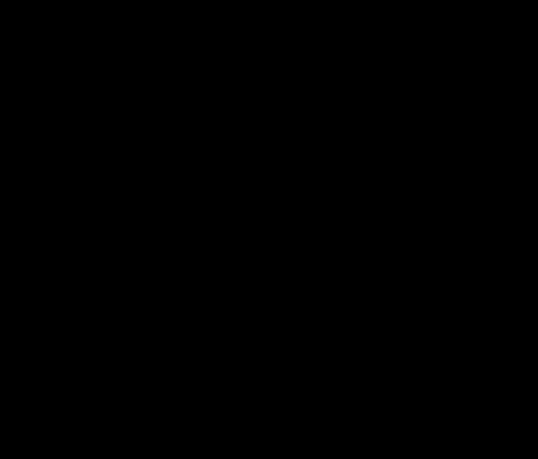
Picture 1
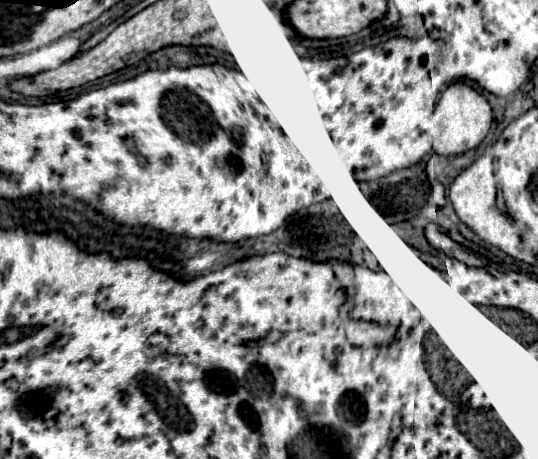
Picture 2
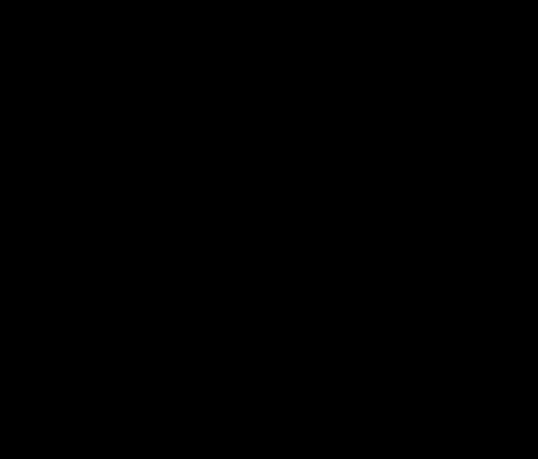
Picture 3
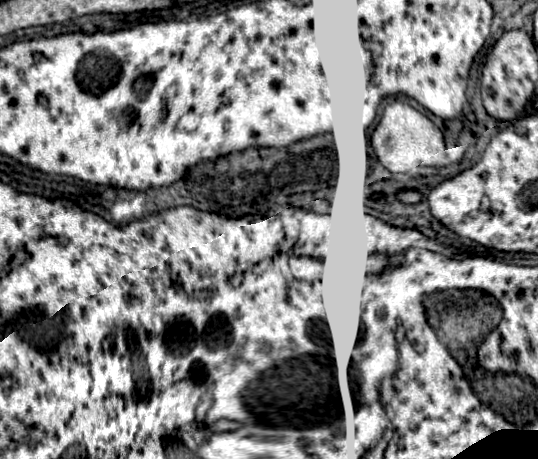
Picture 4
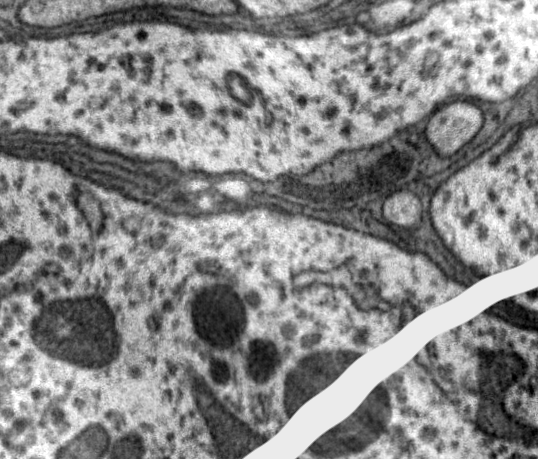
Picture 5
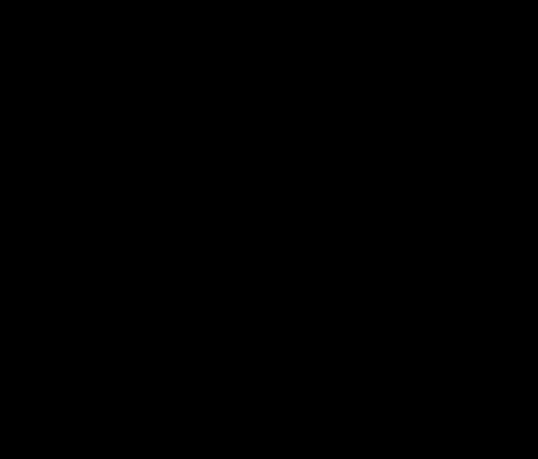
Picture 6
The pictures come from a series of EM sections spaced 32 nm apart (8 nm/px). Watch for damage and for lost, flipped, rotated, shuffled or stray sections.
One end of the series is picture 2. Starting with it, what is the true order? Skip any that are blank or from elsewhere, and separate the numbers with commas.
2, 4, 5

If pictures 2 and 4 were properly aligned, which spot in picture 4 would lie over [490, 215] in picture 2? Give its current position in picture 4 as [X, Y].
[473, 214]

